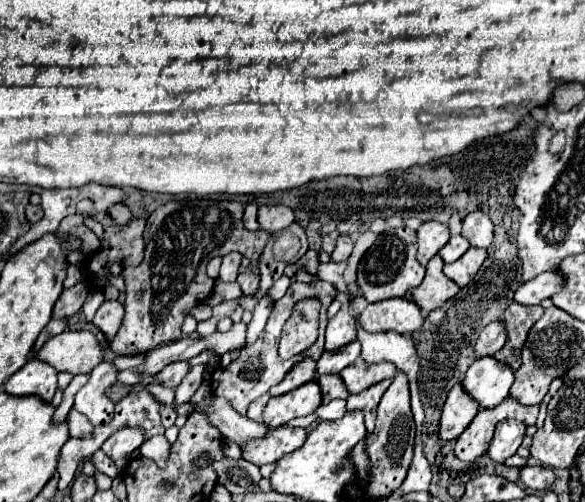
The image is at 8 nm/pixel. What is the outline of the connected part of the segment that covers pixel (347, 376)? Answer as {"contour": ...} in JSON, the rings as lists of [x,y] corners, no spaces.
{"contour":[[[358,359],[354,365],[348,365],[346,369],[340,371],[340,377],[344,379],[350,393],[360,393],[362,389],[382,379],[392,379],[394,375],[396,375],[396,369],[388,361],[378,363],[378,365],[366,365],[366,361],[362,359]]]}

